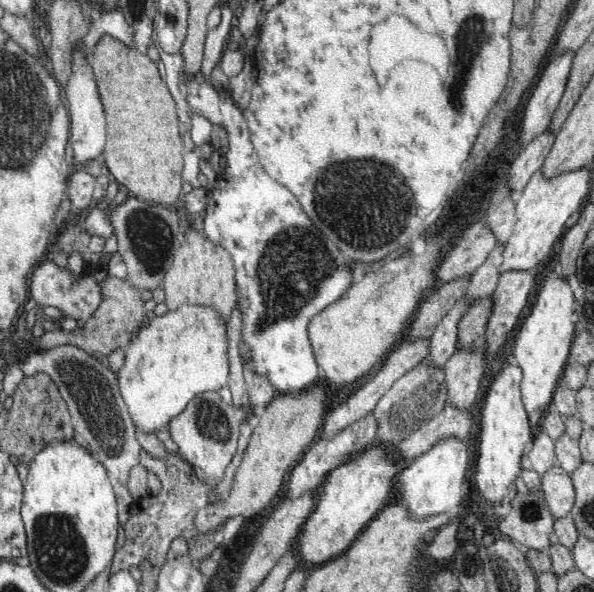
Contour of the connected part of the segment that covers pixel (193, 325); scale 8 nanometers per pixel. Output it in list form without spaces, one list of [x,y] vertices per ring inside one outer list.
[[[182,305],[177,311],[169,311],[162,316],[155,316],[149,326],[141,328],[130,346],[125,349],[123,366],[117,373],[118,387],[127,405],[131,420],[143,436],[161,436],[169,430],[169,420],[179,416],[189,401],[199,394],[217,392],[227,386],[229,363],[227,360],[227,322],[222,316],[203,305]]]

